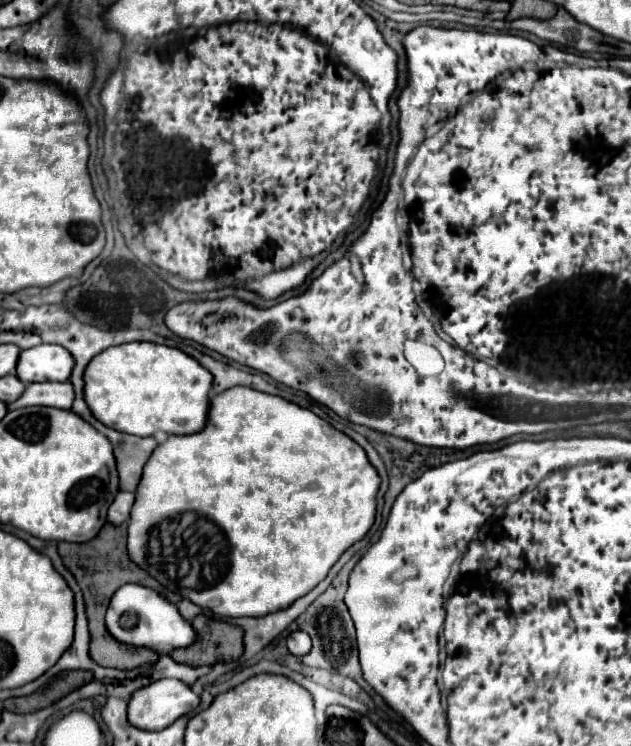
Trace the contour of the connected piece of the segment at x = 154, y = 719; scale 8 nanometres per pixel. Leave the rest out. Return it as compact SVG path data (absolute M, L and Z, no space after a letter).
M157 680L135 692L129 700L129 720L135 728L159 730L171 726L179 716L195 710L201 698L181 680Z

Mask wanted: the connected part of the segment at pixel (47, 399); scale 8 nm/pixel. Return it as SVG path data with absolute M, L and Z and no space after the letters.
M37 382L27 384L23 396L9 404L9 410L23 406L55 406L55 408L71 408L75 400L75 392L71 382Z

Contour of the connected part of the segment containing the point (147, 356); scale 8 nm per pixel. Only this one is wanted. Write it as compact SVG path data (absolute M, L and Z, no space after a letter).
M129 342L107 348L89 362L85 370L85 402L93 416L99 416L103 424L125 434L153 436L159 430L167 434L195 434L201 432L207 422L211 384L211 372L185 352L153 342Z

